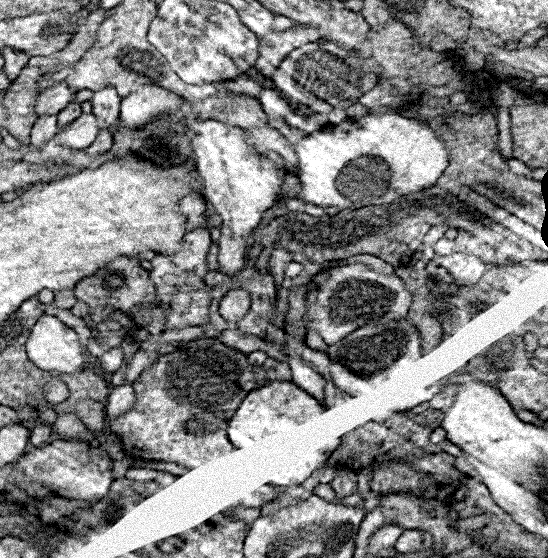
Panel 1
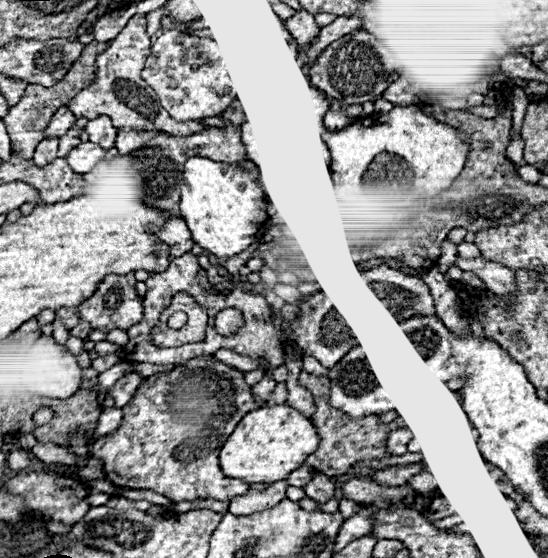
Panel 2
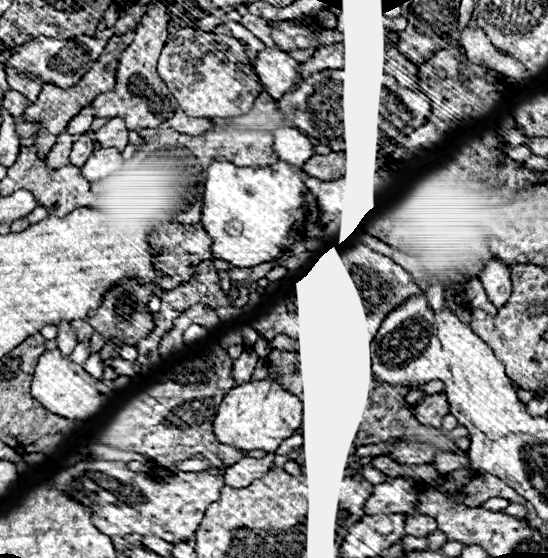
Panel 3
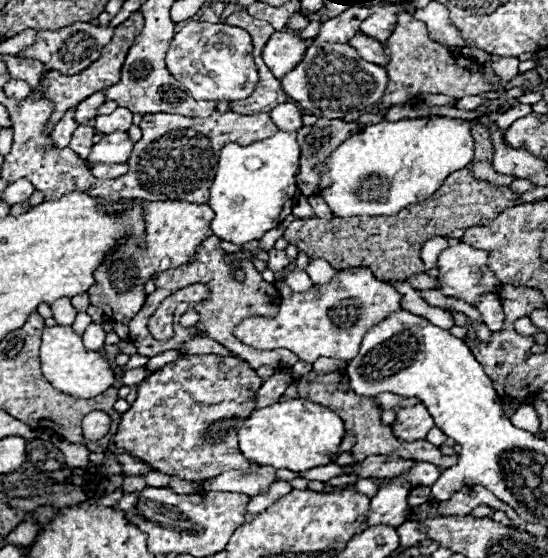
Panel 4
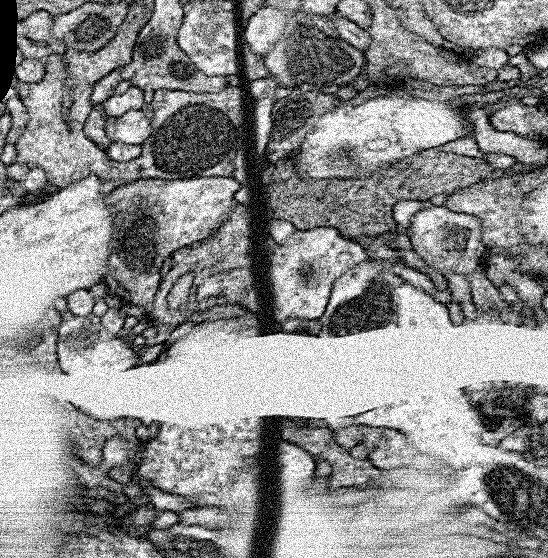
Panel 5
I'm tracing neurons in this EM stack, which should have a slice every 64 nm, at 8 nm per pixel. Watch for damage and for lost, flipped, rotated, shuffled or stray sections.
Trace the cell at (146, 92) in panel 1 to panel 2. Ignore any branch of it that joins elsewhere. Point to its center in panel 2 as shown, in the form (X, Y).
(127, 142)

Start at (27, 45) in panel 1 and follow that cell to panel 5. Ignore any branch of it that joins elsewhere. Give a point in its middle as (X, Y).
(91, 27)

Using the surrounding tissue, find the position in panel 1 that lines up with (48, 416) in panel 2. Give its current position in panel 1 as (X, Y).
(62, 393)

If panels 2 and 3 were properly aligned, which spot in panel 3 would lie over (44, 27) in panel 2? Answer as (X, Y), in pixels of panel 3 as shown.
(62, 25)

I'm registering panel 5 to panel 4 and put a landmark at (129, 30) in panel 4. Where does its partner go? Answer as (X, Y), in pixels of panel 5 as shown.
(140, 9)

